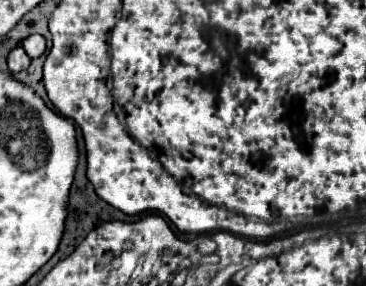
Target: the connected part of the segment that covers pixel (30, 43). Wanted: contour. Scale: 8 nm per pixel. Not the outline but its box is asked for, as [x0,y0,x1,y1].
[20,34,46,58]

